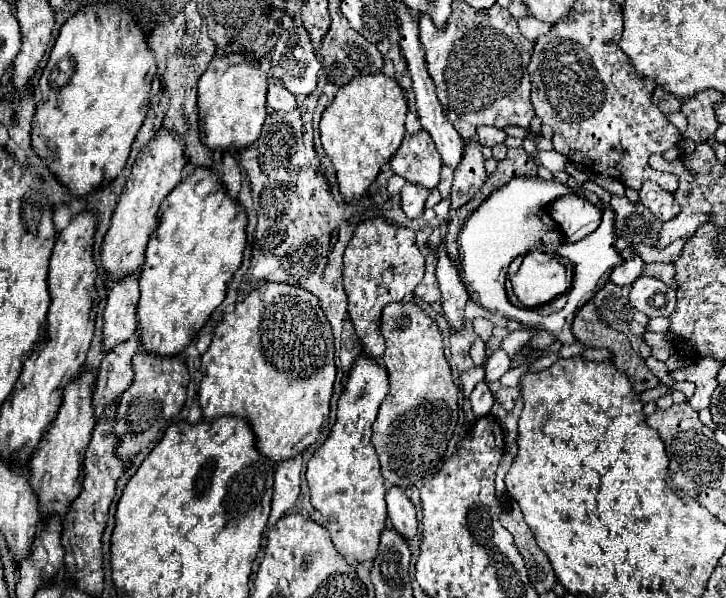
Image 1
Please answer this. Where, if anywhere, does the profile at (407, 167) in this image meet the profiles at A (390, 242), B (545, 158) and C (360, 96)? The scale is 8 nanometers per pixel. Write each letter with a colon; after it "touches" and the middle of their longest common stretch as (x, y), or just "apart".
A: apart
B: apart
C: touches (397, 149)

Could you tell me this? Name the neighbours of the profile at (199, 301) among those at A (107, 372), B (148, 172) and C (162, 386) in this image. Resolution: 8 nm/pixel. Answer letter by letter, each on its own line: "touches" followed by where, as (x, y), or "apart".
A: touches (139, 339)
B: touches (157, 222)
C: touches (158, 354)

